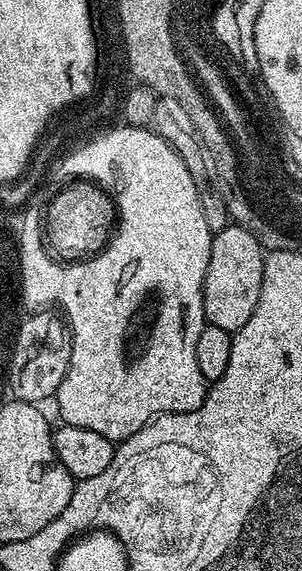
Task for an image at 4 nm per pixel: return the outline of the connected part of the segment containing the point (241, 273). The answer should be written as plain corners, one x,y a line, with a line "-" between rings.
230,224
213,233
210,264
206,268
206,280
204,281
204,317
207,325
217,326
233,335
242,328
242,324
246,324
246,320
250,320
250,315
253,314
254,307
258,304
258,295
262,293
265,253
266,250
262,247
260,238
255,233
251,234
244,226

